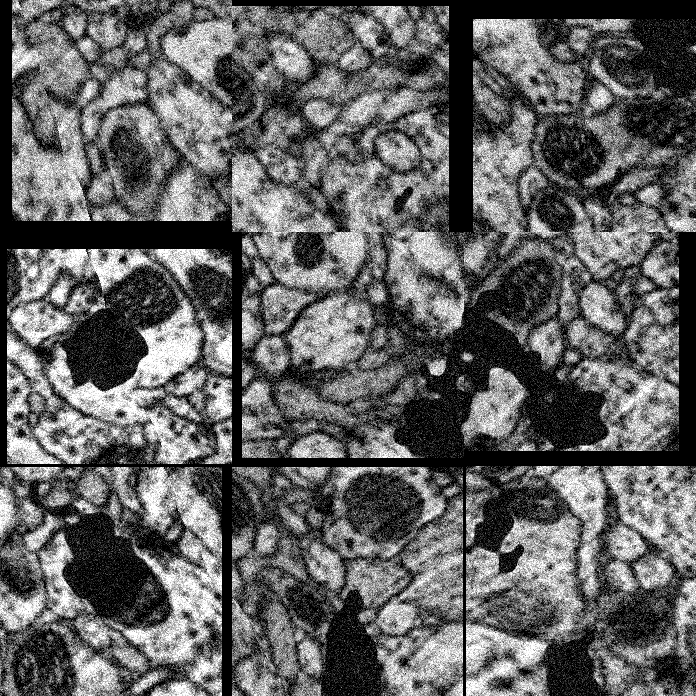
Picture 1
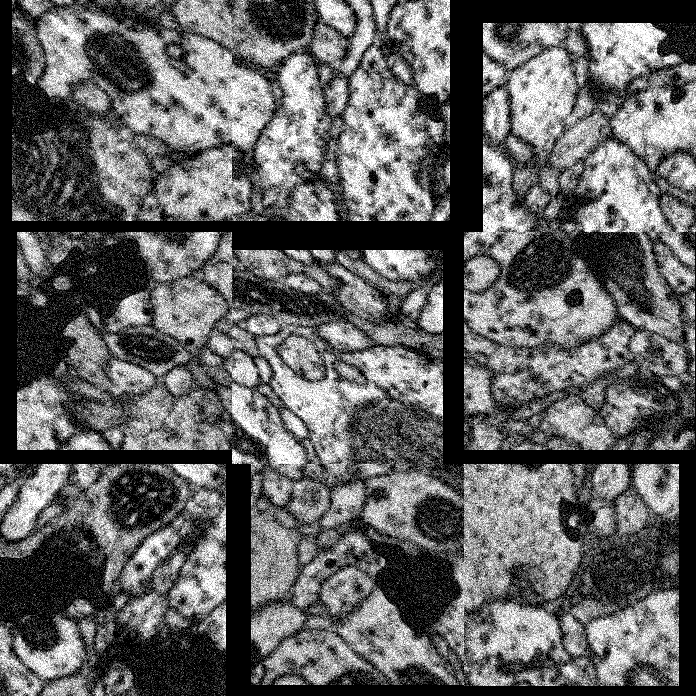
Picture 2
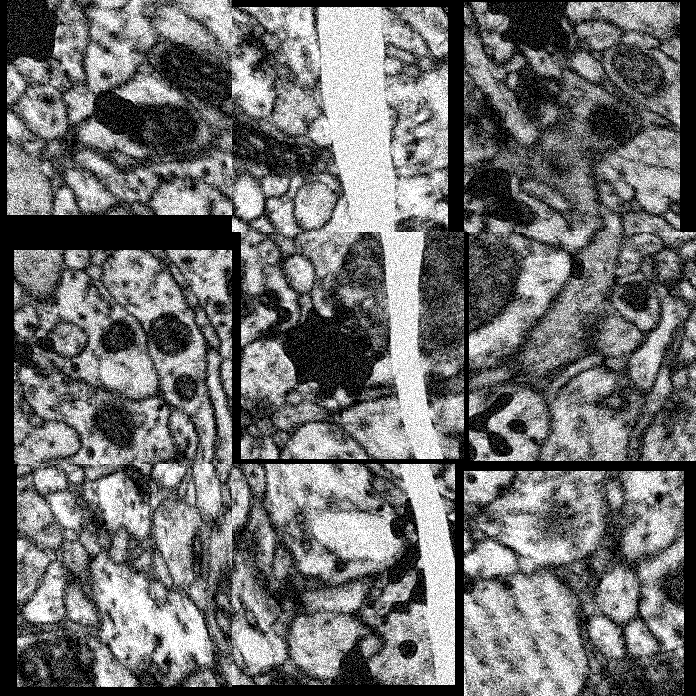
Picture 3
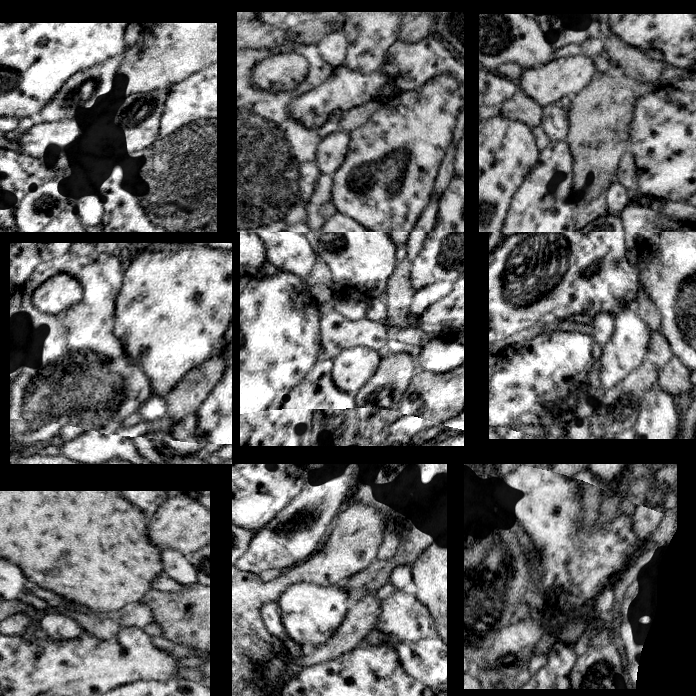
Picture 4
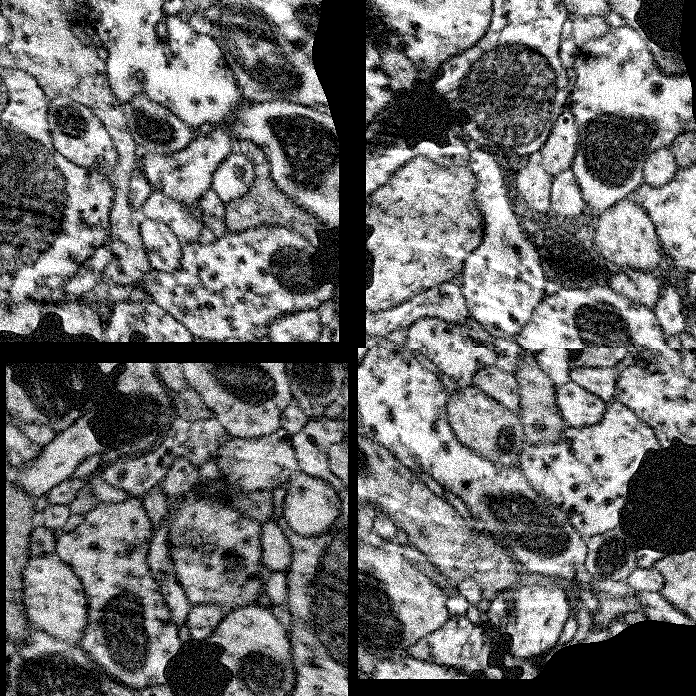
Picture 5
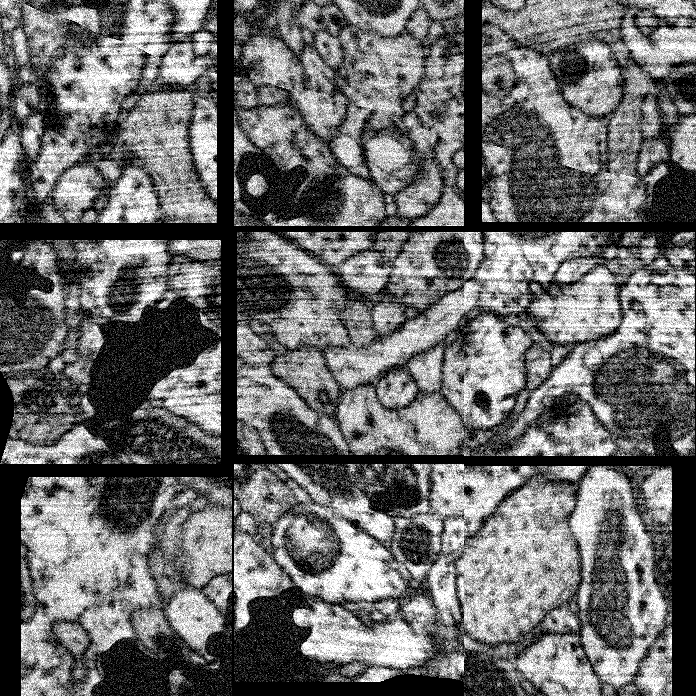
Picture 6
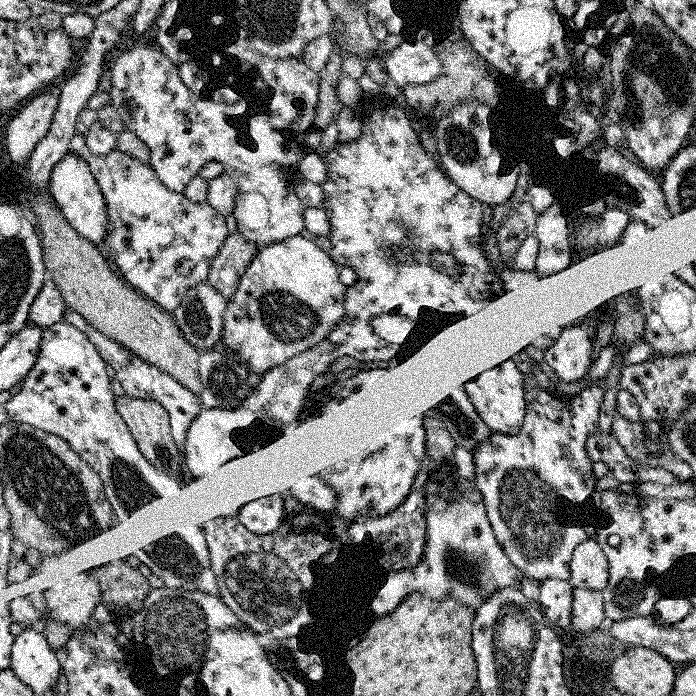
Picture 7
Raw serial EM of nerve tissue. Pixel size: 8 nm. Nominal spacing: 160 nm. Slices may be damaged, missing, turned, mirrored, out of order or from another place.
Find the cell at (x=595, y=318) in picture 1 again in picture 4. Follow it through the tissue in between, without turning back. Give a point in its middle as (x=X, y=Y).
(x=46, y=201)

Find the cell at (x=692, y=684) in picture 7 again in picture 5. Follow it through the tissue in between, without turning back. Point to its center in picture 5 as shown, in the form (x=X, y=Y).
(x=669, y=314)

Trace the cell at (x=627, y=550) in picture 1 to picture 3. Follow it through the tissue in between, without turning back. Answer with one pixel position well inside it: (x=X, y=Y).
(x=619, y=595)

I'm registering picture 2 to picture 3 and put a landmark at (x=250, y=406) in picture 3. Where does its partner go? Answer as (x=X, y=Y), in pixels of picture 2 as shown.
(x=522, y=158)

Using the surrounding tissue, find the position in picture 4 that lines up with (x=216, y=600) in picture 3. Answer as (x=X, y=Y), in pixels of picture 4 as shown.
(x=346, y=439)

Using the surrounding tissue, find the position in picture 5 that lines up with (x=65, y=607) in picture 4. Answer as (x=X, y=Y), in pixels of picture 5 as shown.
(x=430, y=306)

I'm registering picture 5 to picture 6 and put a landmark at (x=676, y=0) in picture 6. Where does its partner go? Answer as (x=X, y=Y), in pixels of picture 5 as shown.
(x=155, y=52)

